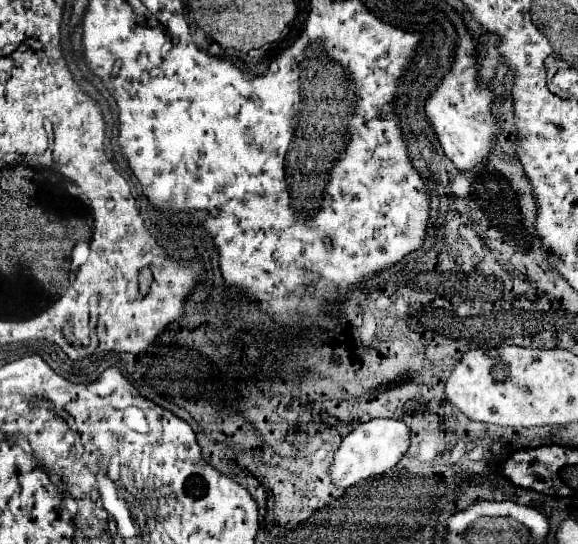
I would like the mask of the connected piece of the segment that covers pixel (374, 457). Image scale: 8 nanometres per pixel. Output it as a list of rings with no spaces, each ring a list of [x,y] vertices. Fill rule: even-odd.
[[[370,419],[368,423],[358,425],[350,435],[344,437],[342,445],[334,455],[334,463],[330,467],[330,479],[334,485],[346,489],[362,479],[376,477],[392,469],[402,455],[410,447],[410,431],[404,421],[398,419]]]

